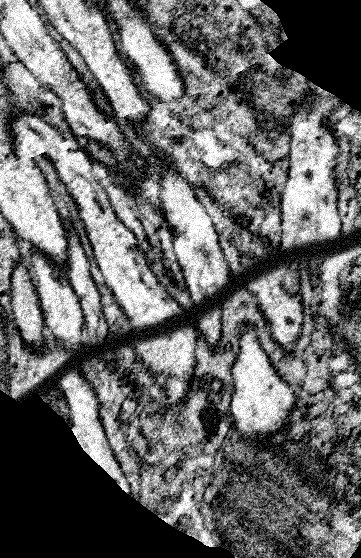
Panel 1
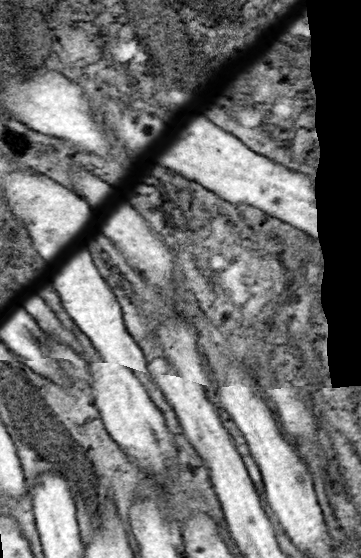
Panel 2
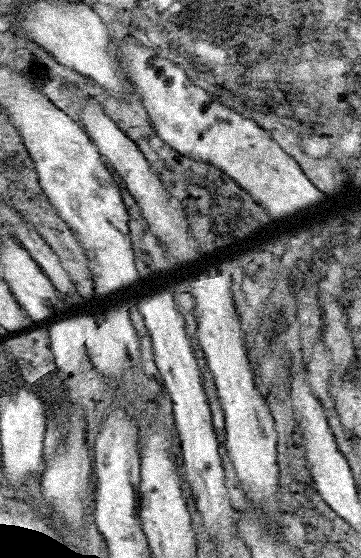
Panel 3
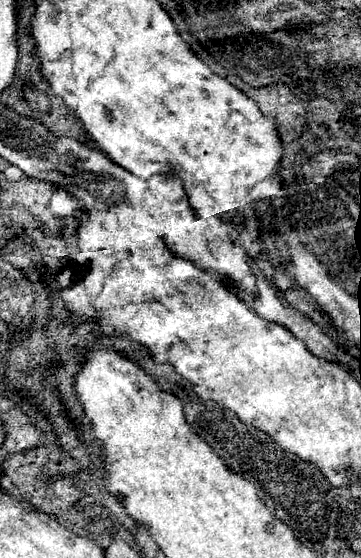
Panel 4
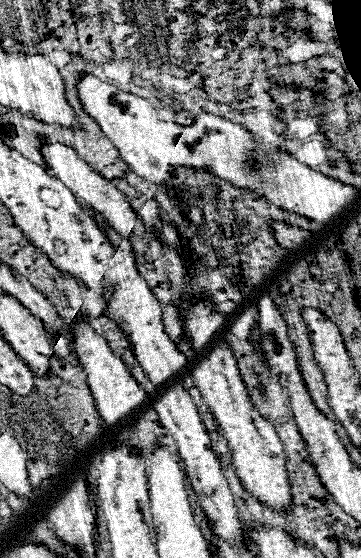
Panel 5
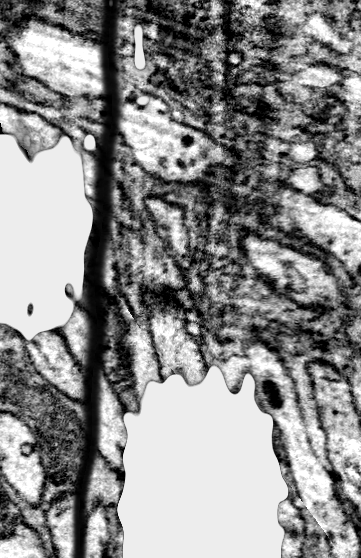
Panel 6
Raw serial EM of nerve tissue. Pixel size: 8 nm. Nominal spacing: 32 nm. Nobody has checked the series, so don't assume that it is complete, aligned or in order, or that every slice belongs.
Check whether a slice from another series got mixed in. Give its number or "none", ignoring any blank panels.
4

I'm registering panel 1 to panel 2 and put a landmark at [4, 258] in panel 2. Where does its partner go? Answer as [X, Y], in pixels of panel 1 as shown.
[105, 371]

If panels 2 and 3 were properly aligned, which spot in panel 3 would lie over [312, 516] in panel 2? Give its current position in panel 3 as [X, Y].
[269, 475]

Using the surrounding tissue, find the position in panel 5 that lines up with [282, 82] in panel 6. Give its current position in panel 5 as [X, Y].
[276, 54]

